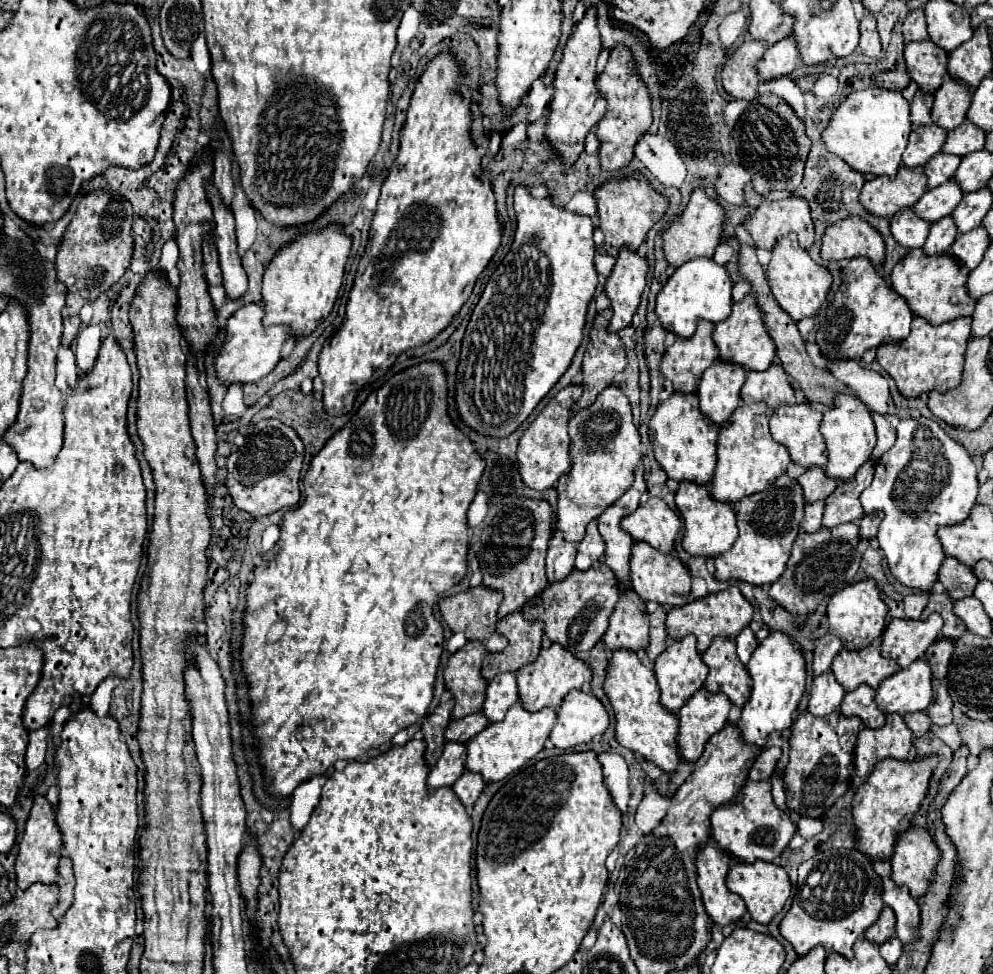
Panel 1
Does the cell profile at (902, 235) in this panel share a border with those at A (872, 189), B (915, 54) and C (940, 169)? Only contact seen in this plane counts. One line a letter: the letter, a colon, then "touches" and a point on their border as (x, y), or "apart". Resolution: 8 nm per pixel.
A: touches (900, 209)
B: apart
C: apart

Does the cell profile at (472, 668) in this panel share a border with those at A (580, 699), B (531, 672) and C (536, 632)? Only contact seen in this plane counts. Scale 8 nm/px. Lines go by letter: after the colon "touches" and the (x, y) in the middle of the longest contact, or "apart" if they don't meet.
A: apart
B: apart
C: touches (481, 668)

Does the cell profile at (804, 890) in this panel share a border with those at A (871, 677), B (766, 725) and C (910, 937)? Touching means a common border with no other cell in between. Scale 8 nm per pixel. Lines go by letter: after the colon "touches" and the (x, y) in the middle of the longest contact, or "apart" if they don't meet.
A: apart
B: apart
C: touches (881, 881)

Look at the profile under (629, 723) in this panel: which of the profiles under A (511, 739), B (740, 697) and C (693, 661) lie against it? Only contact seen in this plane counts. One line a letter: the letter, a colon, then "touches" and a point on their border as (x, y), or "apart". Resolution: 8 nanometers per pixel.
A: apart
B: apart
C: touches (660, 691)

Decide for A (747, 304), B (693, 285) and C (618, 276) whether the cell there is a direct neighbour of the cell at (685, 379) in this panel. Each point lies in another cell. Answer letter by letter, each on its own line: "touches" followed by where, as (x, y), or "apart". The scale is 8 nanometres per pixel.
A: touches (714, 341)
B: touches (694, 328)
C: apart

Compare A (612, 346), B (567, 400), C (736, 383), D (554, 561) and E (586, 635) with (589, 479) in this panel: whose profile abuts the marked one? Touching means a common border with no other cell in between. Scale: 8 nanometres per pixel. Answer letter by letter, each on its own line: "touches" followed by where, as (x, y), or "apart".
A: touches (595, 398)
B: touches (571, 450)
C: apart
D: touches (571, 540)
E: touches (585, 529)

